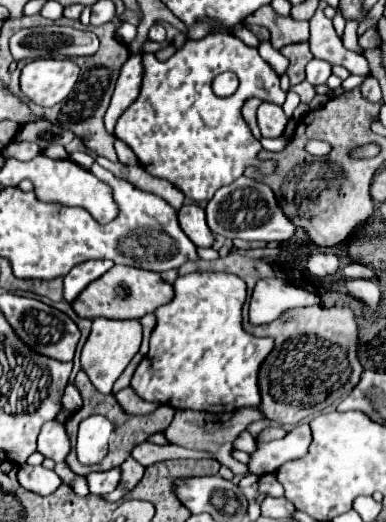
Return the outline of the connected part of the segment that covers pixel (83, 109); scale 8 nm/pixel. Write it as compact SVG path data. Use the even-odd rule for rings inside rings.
M115 19L115 21L107 23L105 27L93 27L93 25L83 27L79 21L73 21L73 27L85 29L85 31L93 31L93 33L99 37L99 41L101 41L101 47L99 47L99 51L97 51L95 55L91 55L91 57L75 57L75 59L73 59L73 61L81 67L83 79L81 79L81 81L77 83L77 87L73 89L71 97L65 99L63 103L55 105L55 107L45 109L45 107L39 107L39 105L31 103L29 99L25 101L25 103L33 109L35 115L45 117L45 119L49 119L49 121L53 121L53 123L57 123L57 125L61 125L61 127L73 131L77 137L81 137L81 139L85 141L85 145L87 145L95 155L107 157L109 161L117 161L115 147L113 147L115 135L105 131L103 115L105 115L105 111L107 111L107 107L109 107L109 101L111 101L111 95L113 95L113 89L115 89L115 81L117 81L117 77L119 77L121 65L129 59L129 49L123 47L123 45L117 41L117 37L115 37L115 31L117 31L119 23L121 23L121 21Z

